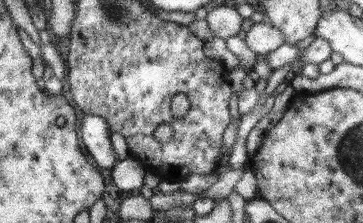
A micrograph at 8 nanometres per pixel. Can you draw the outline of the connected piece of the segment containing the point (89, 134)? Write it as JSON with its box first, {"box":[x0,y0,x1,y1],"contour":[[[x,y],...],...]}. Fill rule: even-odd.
{"box":[81,114,118,170],"contour":[[[91,114],[81,117],[81,141],[99,167],[112,170],[117,165],[118,155],[111,145],[110,133],[103,117]]]}

